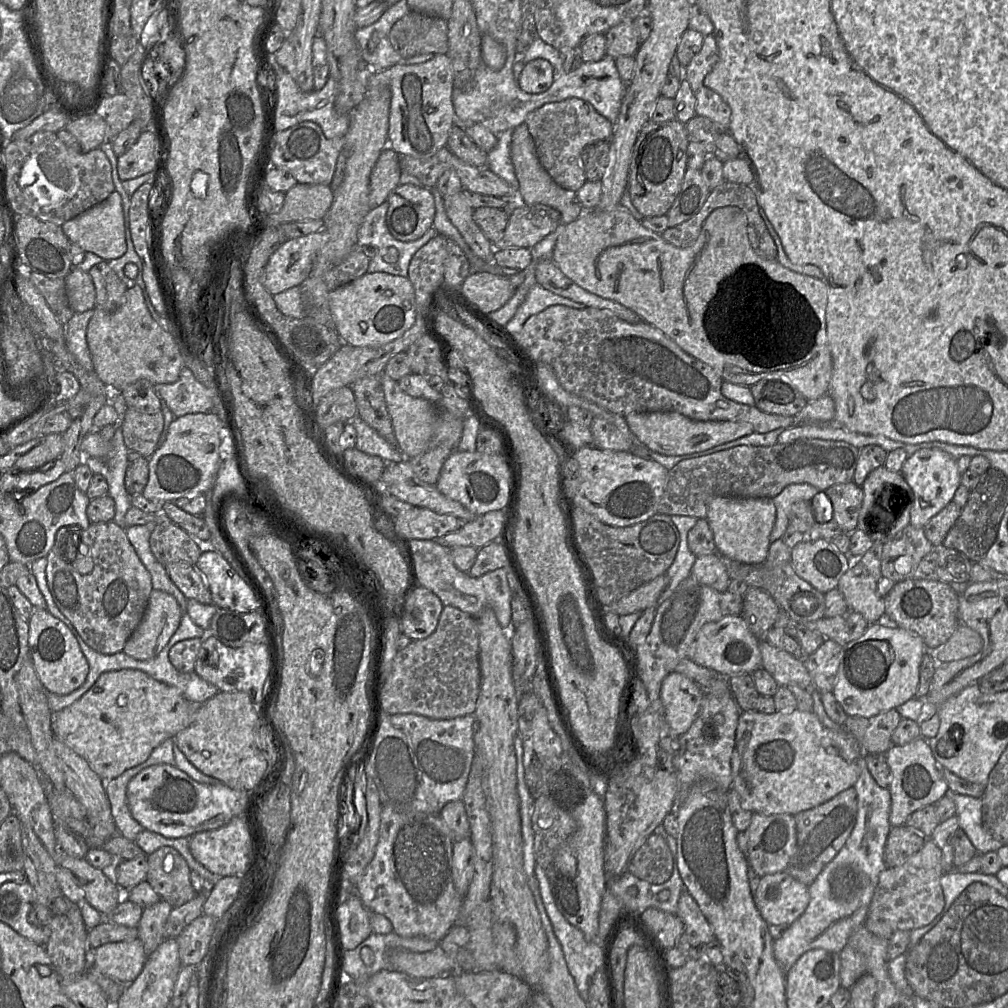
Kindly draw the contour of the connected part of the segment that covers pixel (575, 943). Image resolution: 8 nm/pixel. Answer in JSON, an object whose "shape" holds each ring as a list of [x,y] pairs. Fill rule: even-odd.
{"shape":[[[536,865],[535,876],[538,882],[543,905],[551,921],[554,934],[562,947],[568,970],[575,981],[579,995],[587,1003],[590,980],[592,979],[596,971],[602,969],[602,948],[596,943],[596,940],[586,939],[583,932],[577,927],[570,924],[558,910],[545,870]]]}

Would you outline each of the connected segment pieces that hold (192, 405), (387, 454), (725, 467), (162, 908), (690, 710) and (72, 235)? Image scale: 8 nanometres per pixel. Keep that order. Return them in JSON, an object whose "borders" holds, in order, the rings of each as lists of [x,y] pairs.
{"borders":[[[[183,367],[179,379],[171,384],[156,384],[154,389],[176,416],[193,413],[212,413],[213,399],[210,391],[199,382],[193,372]]],[[[358,414],[346,423],[351,423],[356,430],[355,447],[358,450],[378,456],[384,462],[399,463],[403,460],[403,454],[398,447],[387,442],[373,428],[367,425]]],[[[798,438],[785,444],[741,445],[704,456],[684,459],[668,471],[664,493],[658,504],[658,513],[706,519],[708,505],[715,497],[773,499],[786,486],[800,483],[807,483],[824,491],[832,485],[853,481],[858,457],[859,449],[844,441]]],[[[161,899],[143,909],[138,925],[138,938],[142,941],[146,954],[150,954],[164,941],[164,927],[172,906]]],[[[673,671],[664,678],[660,696],[672,733],[681,737],[700,711],[704,690],[684,674]]],[[[116,190],[104,201],[66,221],[61,228],[71,243],[77,244],[85,252],[98,255],[105,261],[119,258],[127,250],[122,197]]]]}

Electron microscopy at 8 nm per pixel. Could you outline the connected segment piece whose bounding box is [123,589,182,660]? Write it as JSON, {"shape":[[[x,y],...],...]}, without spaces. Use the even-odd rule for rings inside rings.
{"shape":[[[153,589],[144,617],[123,651],[137,660],[156,657],[178,629],[181,617],[177,600],[167,592]]]}

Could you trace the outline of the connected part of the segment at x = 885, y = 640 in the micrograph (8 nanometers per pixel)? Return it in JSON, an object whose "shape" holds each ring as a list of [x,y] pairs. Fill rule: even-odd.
{"shape":[[[870,624],[865,633],[843,646],[833,694],[844,712],[872,717],[915,697],[926,646],[916,634],[900,627]]]}

